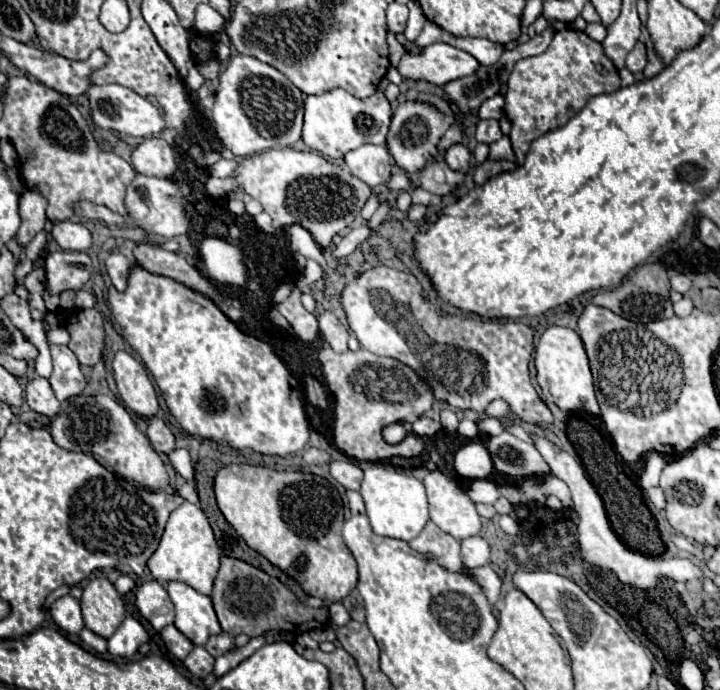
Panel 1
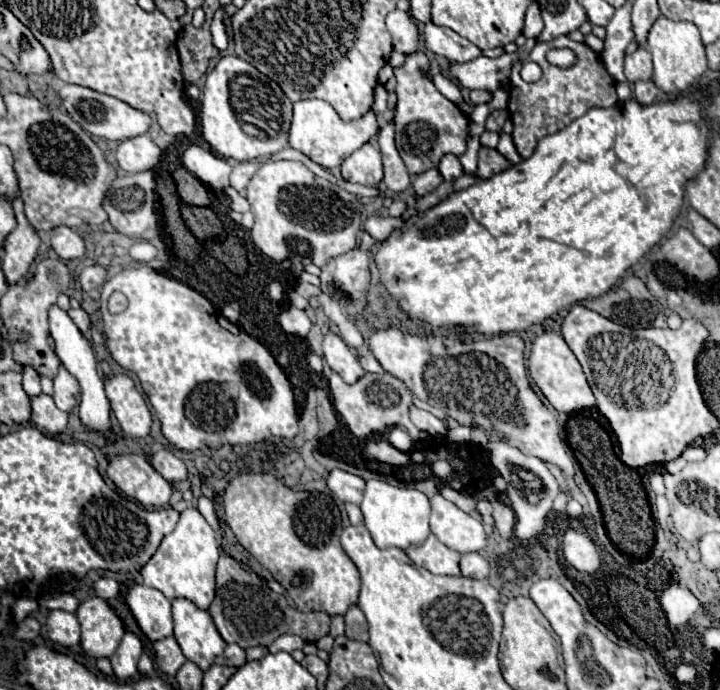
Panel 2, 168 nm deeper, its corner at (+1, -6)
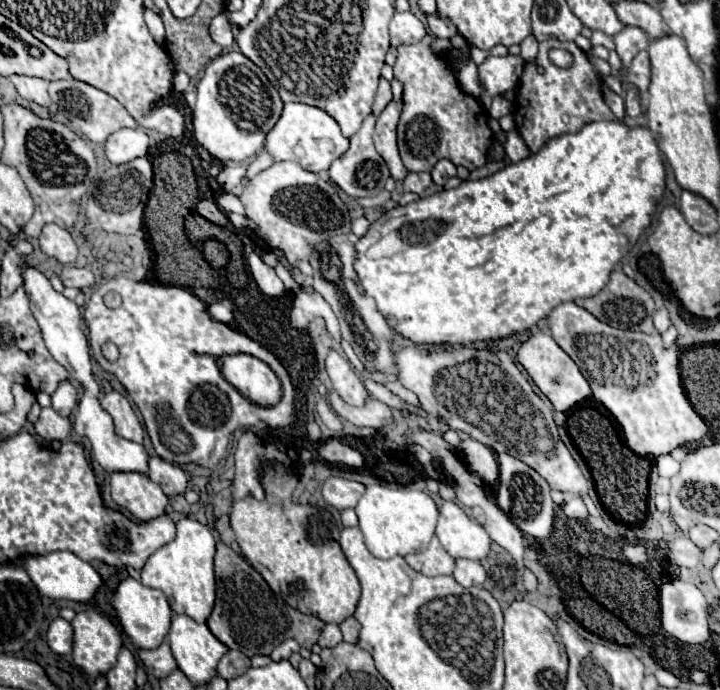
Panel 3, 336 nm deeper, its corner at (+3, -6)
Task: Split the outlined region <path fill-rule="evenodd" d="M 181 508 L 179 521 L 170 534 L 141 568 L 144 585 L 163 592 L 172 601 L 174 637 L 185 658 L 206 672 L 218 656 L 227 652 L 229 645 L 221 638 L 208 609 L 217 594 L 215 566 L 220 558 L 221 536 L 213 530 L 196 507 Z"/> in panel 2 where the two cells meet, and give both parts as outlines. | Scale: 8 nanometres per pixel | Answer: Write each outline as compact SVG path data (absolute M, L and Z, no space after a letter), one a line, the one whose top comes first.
M196 507L181 508L179 521L170 534L166 534L161 545L141 568L144 585L163 592L169 601L185 598L197 608L208 611L217 594L215 566L220 558L221 536L213 530Z
M185 598L172 600L174 637L185 658L206 672L229 645L221 638L206 610L201 610Z

